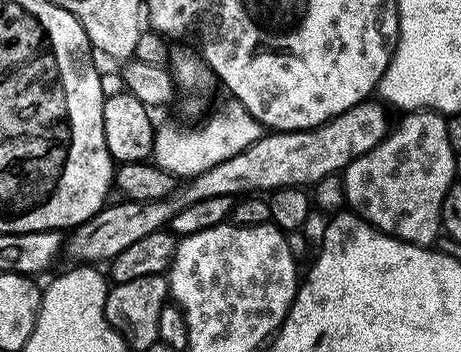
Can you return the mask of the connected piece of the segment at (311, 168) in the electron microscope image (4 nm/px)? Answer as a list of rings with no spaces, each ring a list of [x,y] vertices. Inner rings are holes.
[[[369,98],[367,100],[362,101],[358,106],[354,106],[350,110],[346,110],[342,114],[338,114],[333,120],[327,120],[322,126],[318,126],[317,128],[311,128],[310,130],[298,130],[297,132],[274,132],[269,131],[267,134],[260,137],[258,142],[254,142],[250,146],[246,146],[246,150],[242,150],[242,154],[234,154],[234,158],[226,158],[226,162],[218,162],[218,166],[210,166],[210,170],[206,170],[202,174],[198,174],[197,176],[193,176],[191,178],[185,179],[183,184],[180,187],[177,187],[175,191],[173,191],[172,195],[165,196],[162,200],[130,200],[127,198],[121,199],[119,202],[121,204],[112,204],[113,202],[105,203],[104,207],[99,208],[94,215],[92,215],[89,220],[86,222],[82,222],[81,224],[77,224],[75,228],[71,229],[70,236],[72,238],[67,239],[66,242],[66,252],[68,248],[68,252],[73,256],[73,261],[76,262],[100,262],[96,260],[104,260],[104,262],[111,262],[113,258],[115,258],[118,254],[122,254],[122,250],[126,250],[130,246],[134,246],[134,242],[138,242],[139,240],[147,240],[149,238],[155,237],[157,235],[156,231],[159,230],[160,227],[167,225],[169,221],[171,221],[172,217],[176,215],[177,212],[181,212],[183,208],[188,208],[194,202],[200,202],[205,200],[206,198],[222,198],[223,196],[230,196],[233,198],[243,197],[245,194],[271,194],[276,191],[278,188],[298,188],[301,186],[314,186],[317,182],[319,182],[322,178],[326,178],[327,176],[335,176],[337,174],[343,173],[344,169],[347,168],[350,162],[354,162],[358,159],[362,154],[366,154],[370,150],[374,150],[374,146],[378,146],[378,142],[382,142],[385,136],[388,135],[390,131],[390,120],[388,124],[388,112],[389,109],[385,107],[383,103],[377,102],[375,99]]]

